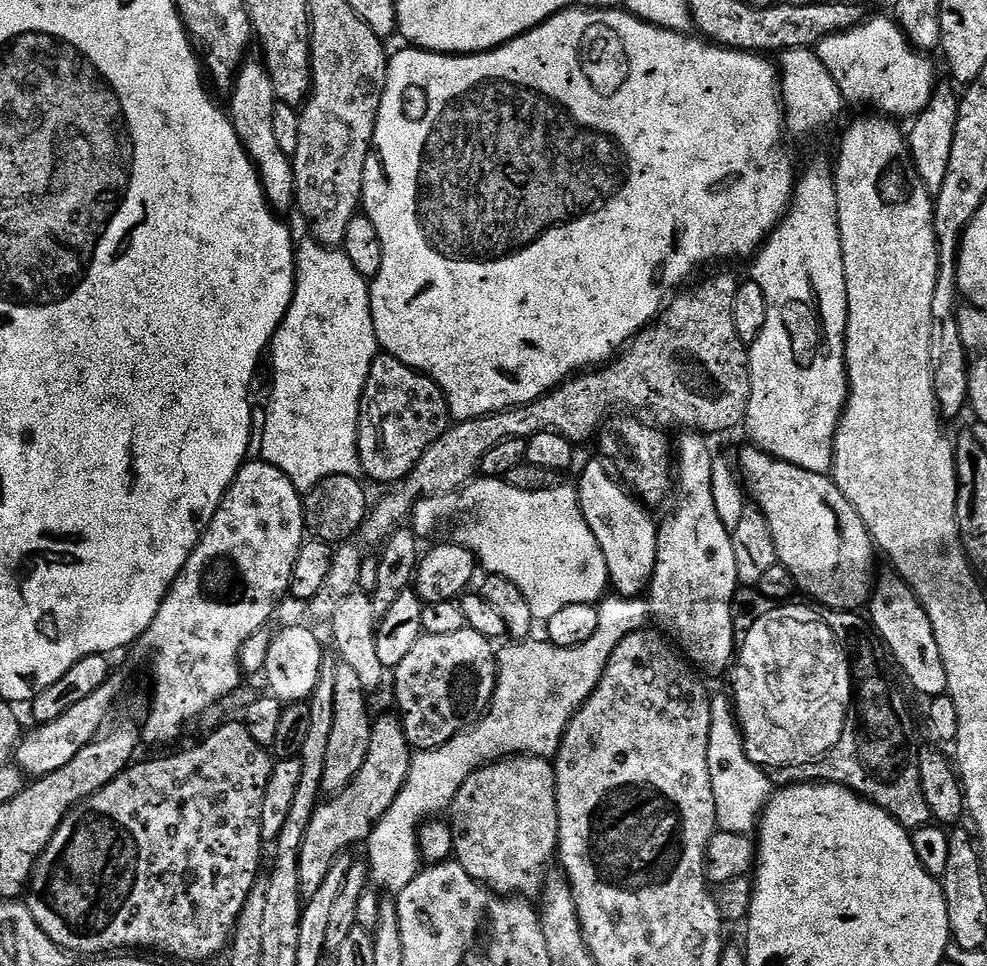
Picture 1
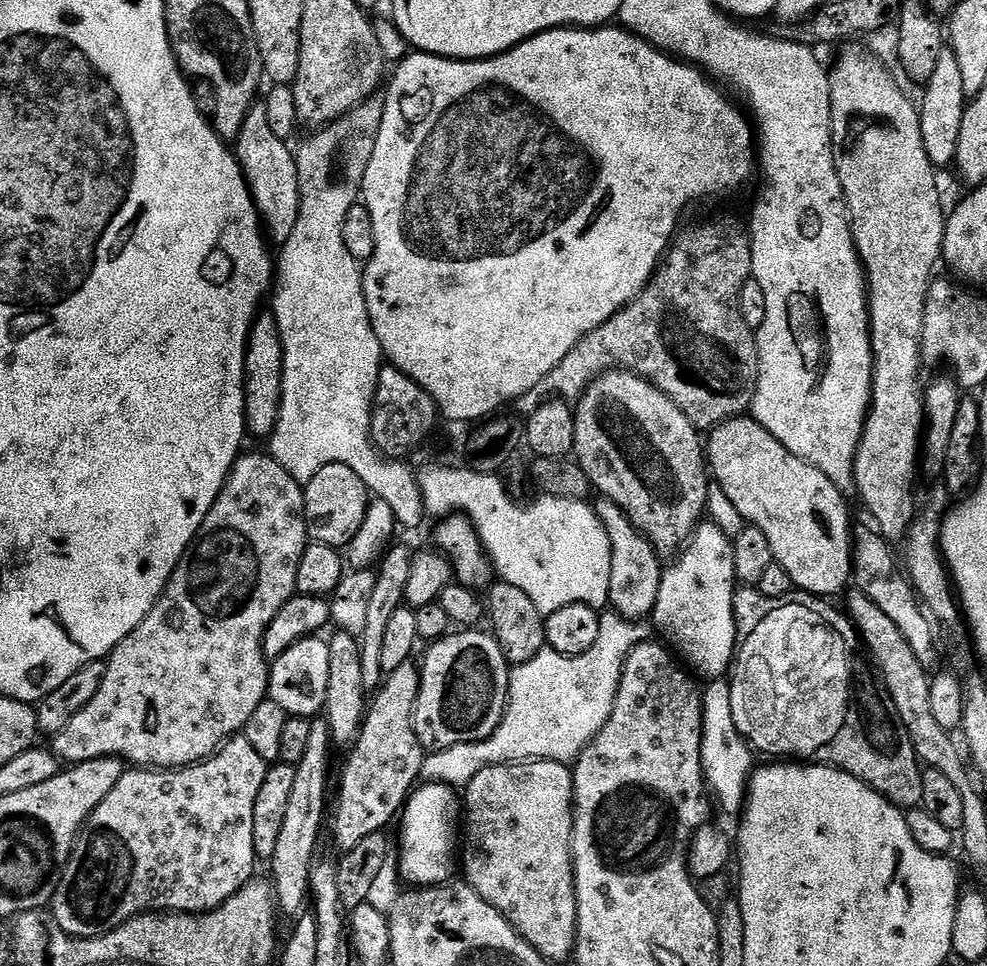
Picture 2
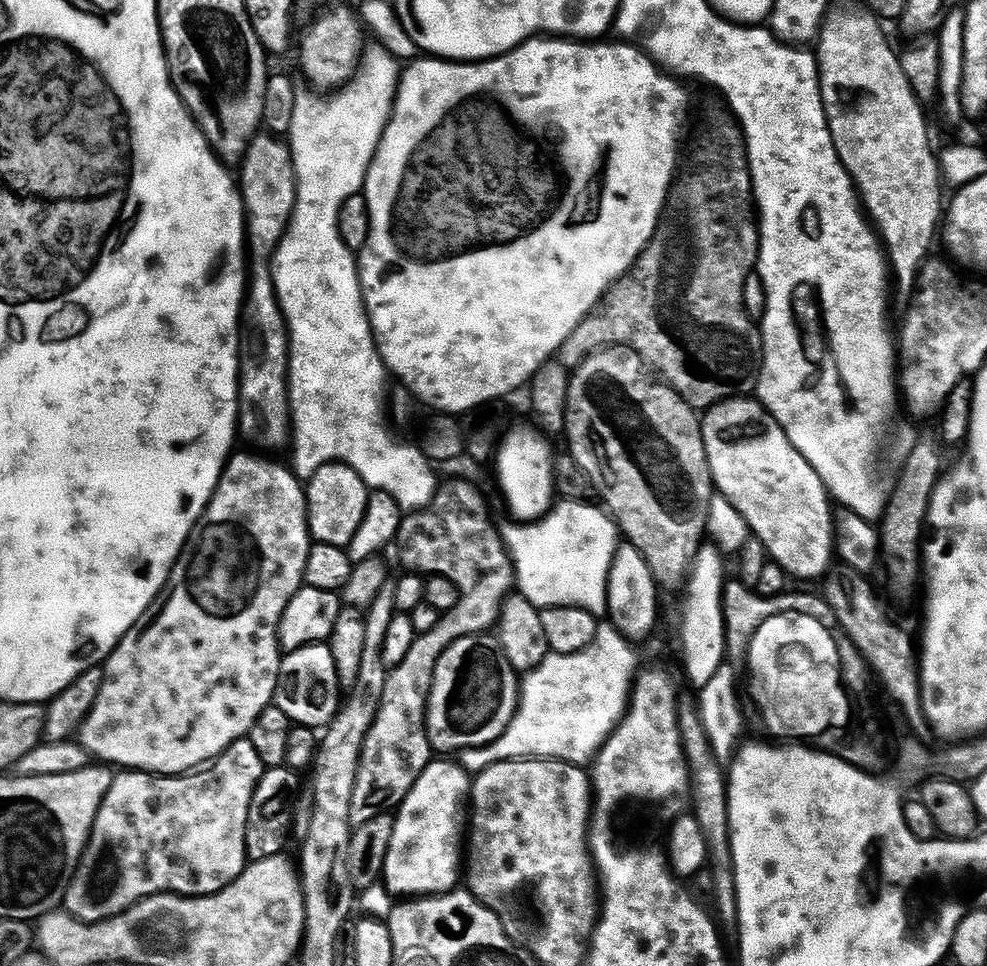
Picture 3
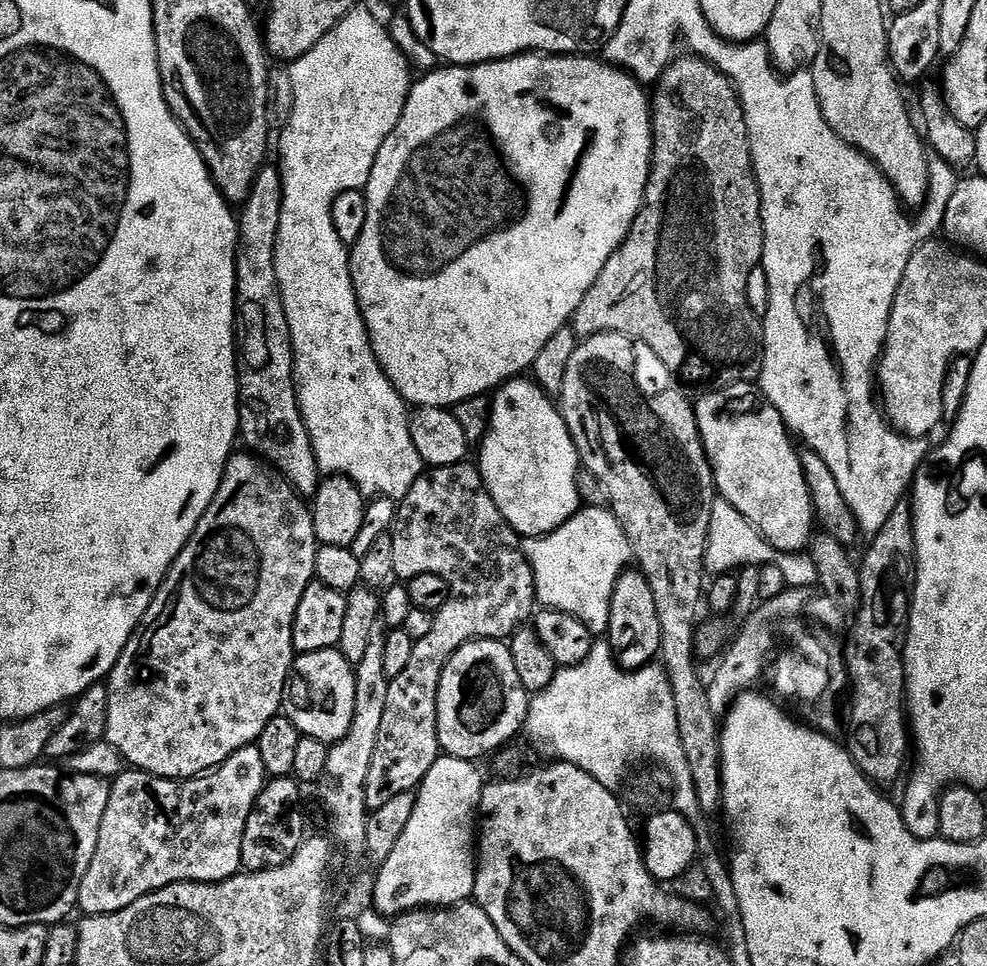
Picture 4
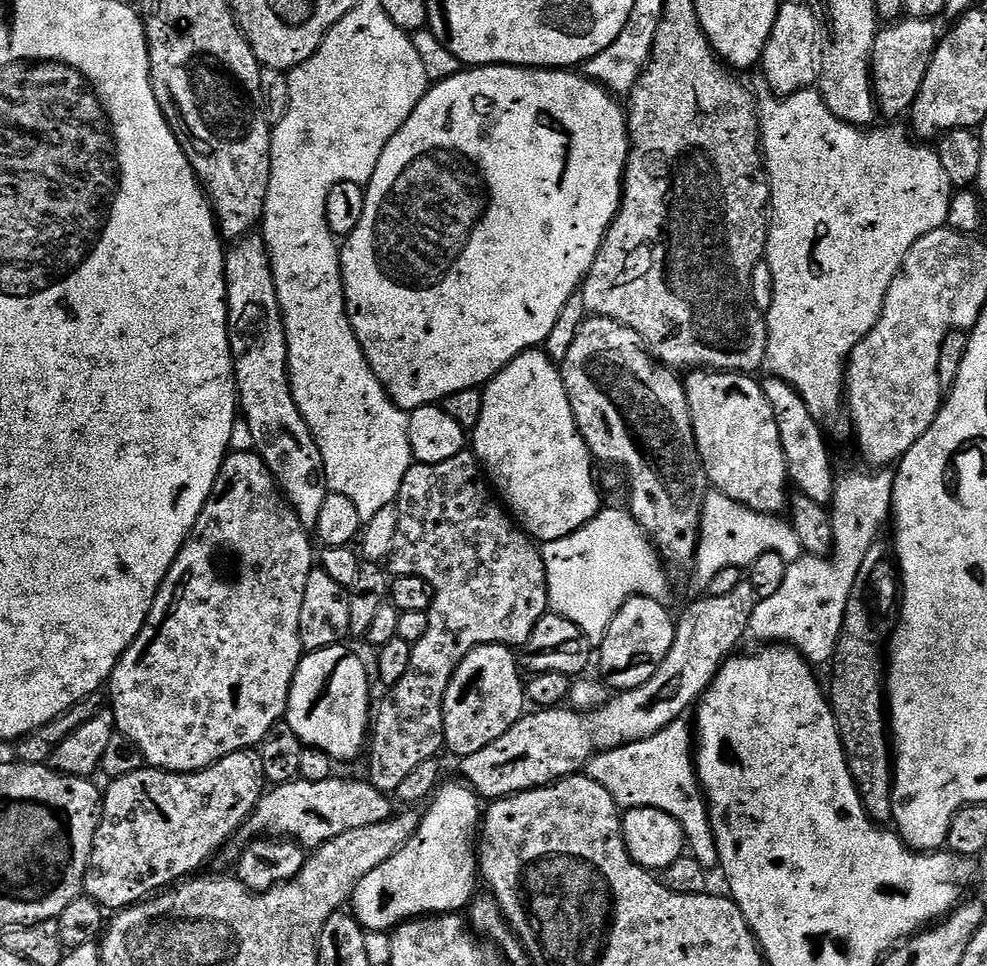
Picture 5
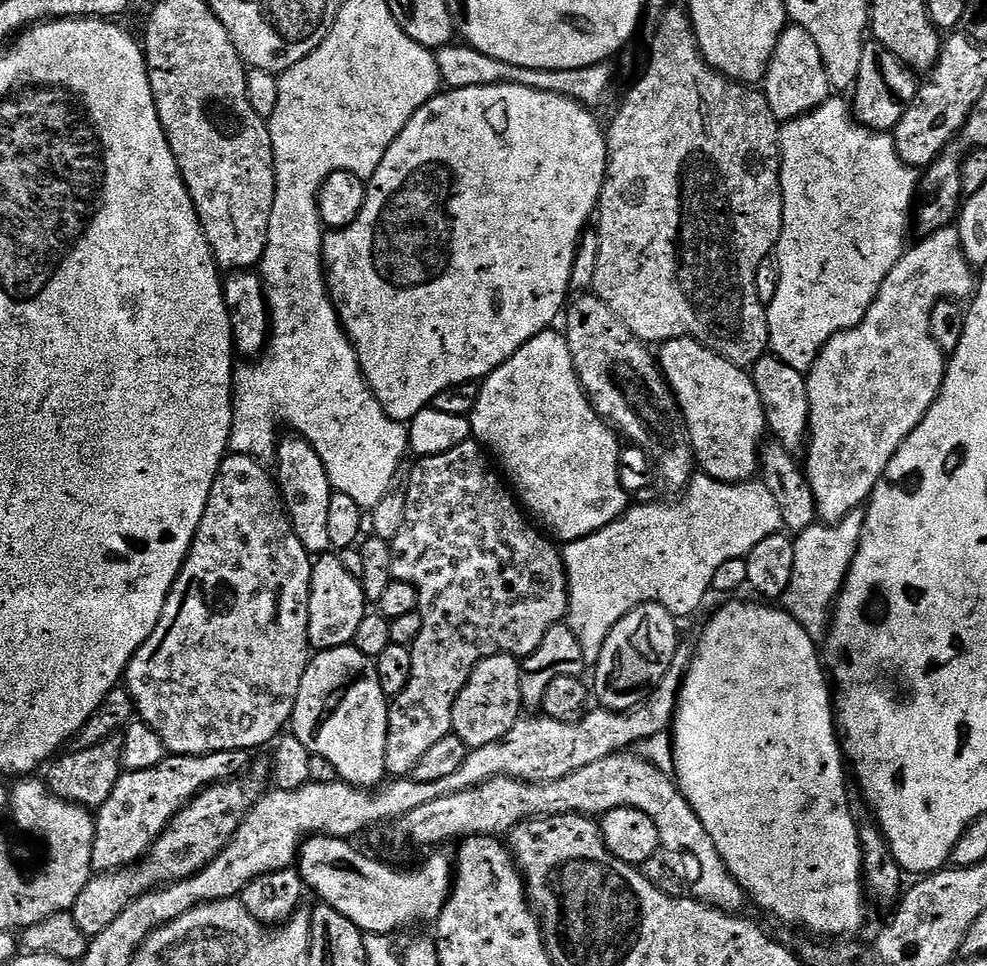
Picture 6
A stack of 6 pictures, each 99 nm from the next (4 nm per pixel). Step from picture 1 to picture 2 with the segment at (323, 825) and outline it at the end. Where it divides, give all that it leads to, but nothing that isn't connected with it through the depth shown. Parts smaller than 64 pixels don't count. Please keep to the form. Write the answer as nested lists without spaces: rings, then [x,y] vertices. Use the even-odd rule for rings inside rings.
[[[409,662],[398,666],[398,670],[383,677],[382,683],[375,689],[376,697],[373,700],[371,697],[367,705],[364,728],[360,731],[360,737],[356,739],[354,747],[349,751],[353,752],[348,756],[348,765],[345,766],[344,777],[340,780],[340,793],[337,796],[335,793],[334,796],[334,815],[330,820],[330,832],[332,828],[332,840],[340,850],[358,846],[358,842],[364,841],[369,834],[384,832],[387,824],[395,816],[397,819],[401,815],[410,793],[421,779],[420,771],[426,753],[418,742],[418,734],[414,730],[414,710],[418,702],[419,689],[420,669],[415,663]]]

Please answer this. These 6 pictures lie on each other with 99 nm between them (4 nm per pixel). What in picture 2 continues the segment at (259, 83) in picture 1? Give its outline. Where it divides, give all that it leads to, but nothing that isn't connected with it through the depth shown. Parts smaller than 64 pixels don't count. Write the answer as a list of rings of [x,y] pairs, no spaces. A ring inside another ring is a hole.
[[[264,102],[253,104],[252,109],[246,114],[246,122],[242,122],[242,130],[236,135],[234,141],[234,155],[240,162],[240,169],[244,171],[244,180],[252,195],[252,201],[256,204],[256,213],[260,216],[260,223],[267,239],[282,246],[290,238],[294,226],[298,222],[300,213],[300,183],[298,182],[298,166],[293,149],[287,148],[286,140],[278,138],[270,130],[267,106]]]

